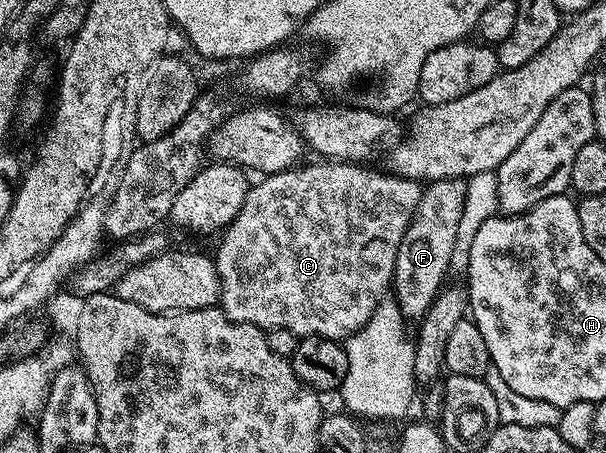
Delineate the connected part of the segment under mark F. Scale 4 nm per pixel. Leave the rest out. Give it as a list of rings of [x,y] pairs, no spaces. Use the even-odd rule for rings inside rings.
[[[460,178],[433,180],[421,191],[416,215],[402,238],[402,246],[398,246],[392,275],[391,291],[405,321],[419,321],[436,301],[436,293],[441,291],[444,275],[456,256],[456,245],[462,236],[464,206],[469,196],[469,185]]]

